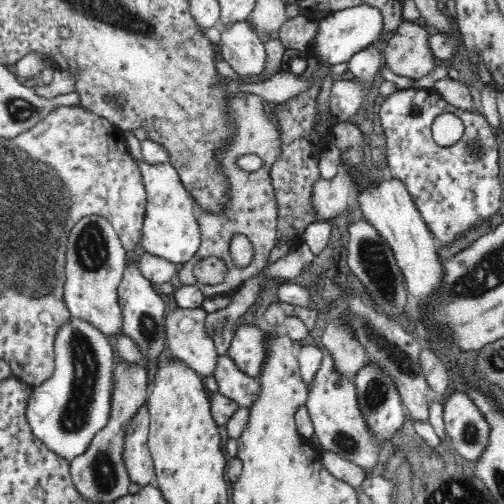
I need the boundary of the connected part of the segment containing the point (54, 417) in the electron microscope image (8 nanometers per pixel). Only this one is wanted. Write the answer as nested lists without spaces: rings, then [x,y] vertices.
[[[74,319],[69,325],[61,328],[56,339],[55,353],[56,370],[50,380],[43,382],[39,387],[30,387],[24,415],[33,435],[44,443],[49,452],[60,456],[61,459],[71,461],[86,452],[94,432],[100,430],[100,426],[104,426],[108,420],[110,370],[112,370],[114,352],[104,335],[100,335],[100,332],[90,324]]]

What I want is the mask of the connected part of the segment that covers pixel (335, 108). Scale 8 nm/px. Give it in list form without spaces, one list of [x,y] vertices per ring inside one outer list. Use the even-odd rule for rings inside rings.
[[[337,77],[336,83],[331,87],[329,95],[329,106],[331,113],[336,116],[341,123],[346,123],[354,114],[358,112],[362,104],[362,91],[356,83]]]

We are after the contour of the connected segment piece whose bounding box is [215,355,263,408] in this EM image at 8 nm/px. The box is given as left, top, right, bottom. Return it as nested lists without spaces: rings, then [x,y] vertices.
[[[228,355],[219,356],[215,379],[219,384],[219,392],[244,407],[250,408],[263,391],[262,381],[240,370],[235,360]]]

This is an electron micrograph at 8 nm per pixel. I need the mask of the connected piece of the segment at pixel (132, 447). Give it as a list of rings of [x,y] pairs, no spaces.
[[[140,411],[132,421],[124,445],[124,460],[130,478],[140,485],[155,483],[157,476],[148,444],[149,424],[148,411]]]

